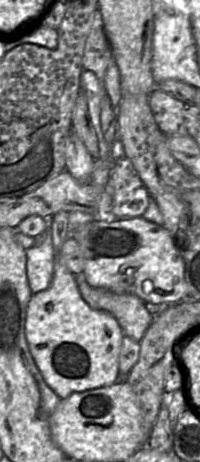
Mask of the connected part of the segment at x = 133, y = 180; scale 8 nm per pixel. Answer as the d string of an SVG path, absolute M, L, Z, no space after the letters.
M120 156L113 163L110 176L112 210L110 218L142 217L149 206L150 194L132 162Z

